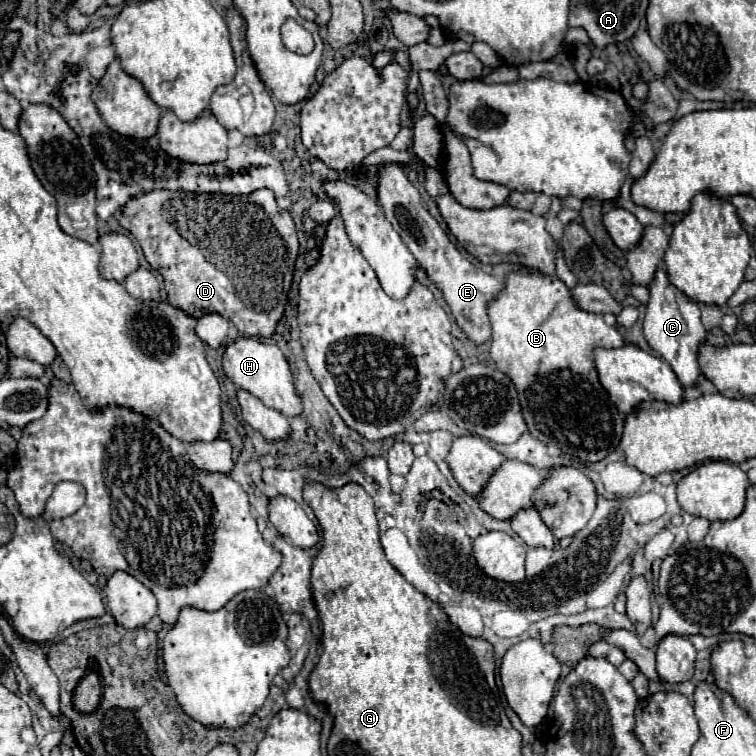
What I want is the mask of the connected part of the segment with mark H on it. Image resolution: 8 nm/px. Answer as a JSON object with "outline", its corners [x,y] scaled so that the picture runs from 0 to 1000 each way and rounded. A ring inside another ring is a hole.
{"outline":[[[313,447],[308,455],[303,455],[298,460],[295,489],[311,511],[332,519],[351,537],[369,542],[374,550],[388,553],[388,550],[396,550],[401,545],[401,532],[390,516],[382,479],[366,455],[345,452],[345,450],[335,450],[335,447]]]}

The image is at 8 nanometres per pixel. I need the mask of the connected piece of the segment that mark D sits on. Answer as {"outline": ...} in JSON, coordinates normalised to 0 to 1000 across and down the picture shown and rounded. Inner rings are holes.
{"outline":[[[202,251],[173,262],[163,275],[157,296],[179,312],[200,354],[216,365],[221,399],[226,405],[247,413],[255,421],[287,413],[295,421],[303,421],[313,431],[313,437],[324,444],[358,447],[364,442],[364,431],[374,421],[382,397],[390,344],[396,336],[396,317],[388,288],[382,286],[380,278],[372,278],[366,272],[364,257],[358,251],[340,251],[327,259]]]}

